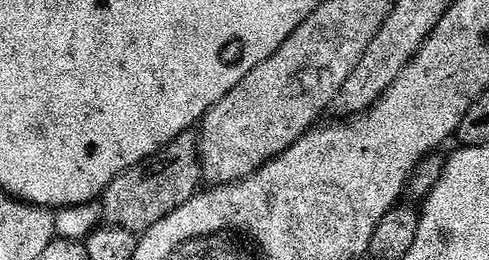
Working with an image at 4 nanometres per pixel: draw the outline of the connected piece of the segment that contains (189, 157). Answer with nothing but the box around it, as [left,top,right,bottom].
[102,131,202,234]

